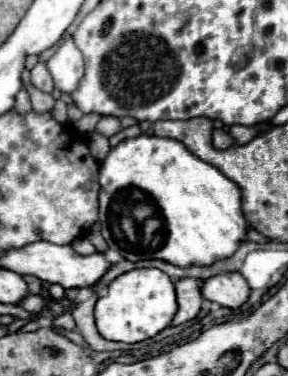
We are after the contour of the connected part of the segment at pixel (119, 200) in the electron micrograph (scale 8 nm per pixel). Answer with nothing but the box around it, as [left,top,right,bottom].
[99,134,251,268]

